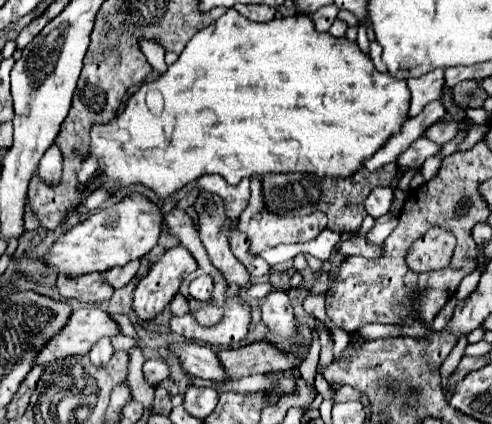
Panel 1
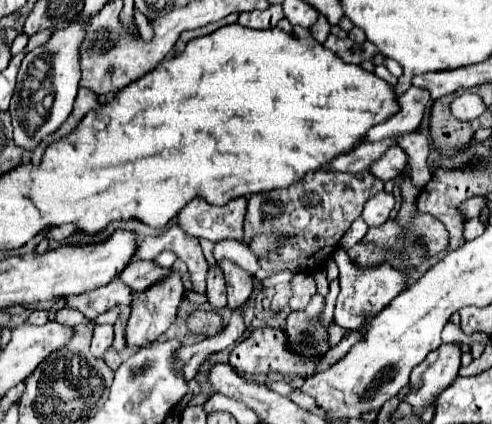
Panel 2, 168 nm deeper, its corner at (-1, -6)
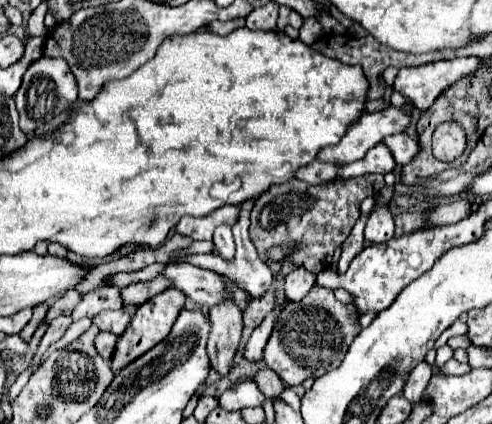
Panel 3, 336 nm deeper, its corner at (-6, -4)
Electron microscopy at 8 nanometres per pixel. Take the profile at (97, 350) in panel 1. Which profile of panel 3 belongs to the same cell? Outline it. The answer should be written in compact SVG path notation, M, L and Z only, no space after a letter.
M104 310L104 312L96 314L96 316L92 318L92 322L94 322L100 330L106 330L106 332L112 332L112 334L120 336L120 334L126 330L130 318L132 318L132 316L130 316L130 312L126 312L126 310Z

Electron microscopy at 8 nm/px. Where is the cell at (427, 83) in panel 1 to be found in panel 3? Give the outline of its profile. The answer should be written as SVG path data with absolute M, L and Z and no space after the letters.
M406 102L404 110L390 106L382 112L362 114L360 120L348 126L346 134L338 144L322 148L316 154L316 160L328 164L348 164L360 160L374 144L382 142L386 136L404 132L410 124L410 112L412 104Z

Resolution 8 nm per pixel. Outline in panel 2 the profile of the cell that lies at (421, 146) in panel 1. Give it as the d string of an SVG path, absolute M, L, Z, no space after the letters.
M393 146L393 148L389 148L379 158L379 162L375 162L369 168L369 172L377 174L377 178L381 178L383 182L387 182L387 180L393 180L393 178L405 174L407 166L409 166L409 156L405 154L405 150L399 148L399 146Z

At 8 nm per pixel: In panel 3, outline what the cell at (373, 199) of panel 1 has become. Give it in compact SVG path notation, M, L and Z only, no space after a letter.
M388 204L380 206L366 224L366 240L372 244L384 244L394 236L394 220L392 214L386 212Z

